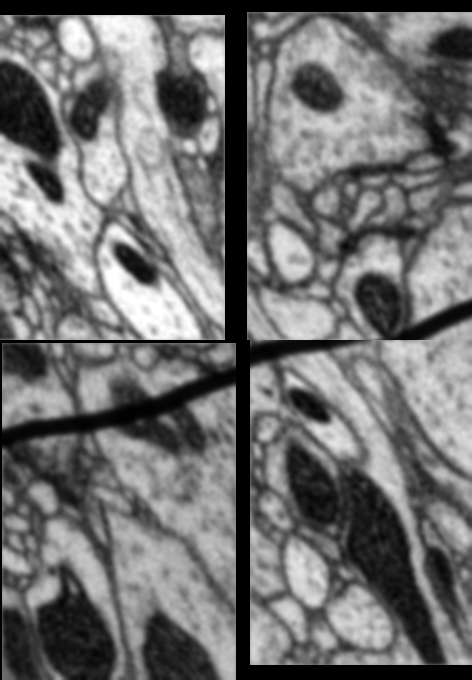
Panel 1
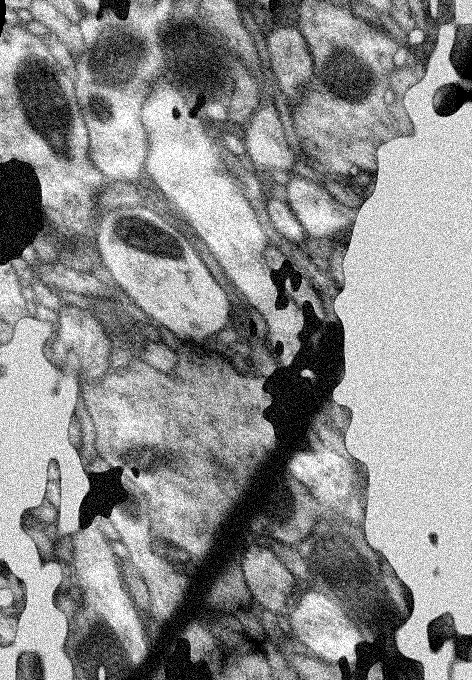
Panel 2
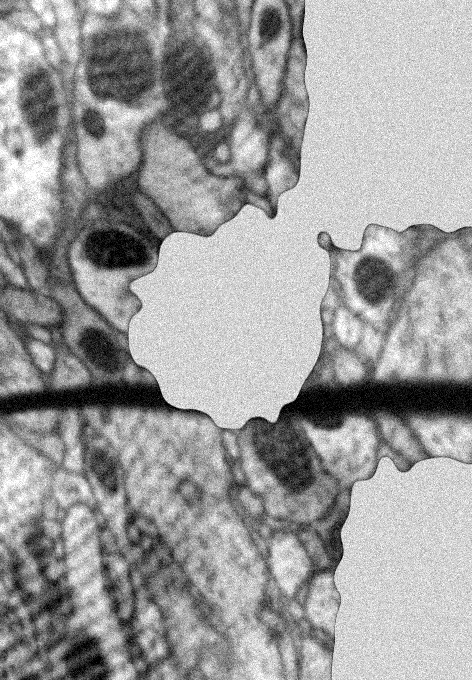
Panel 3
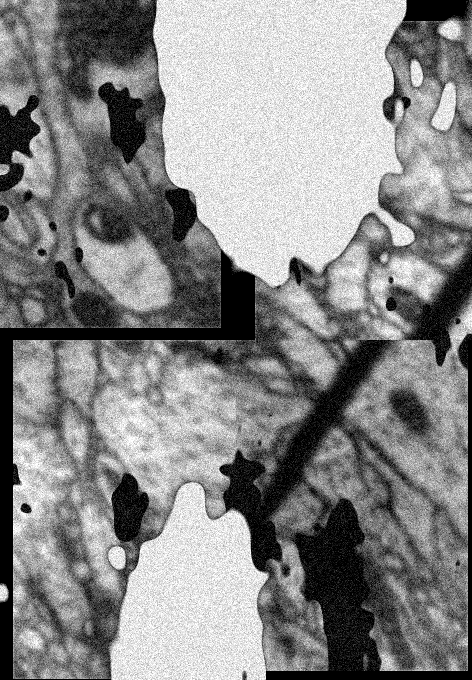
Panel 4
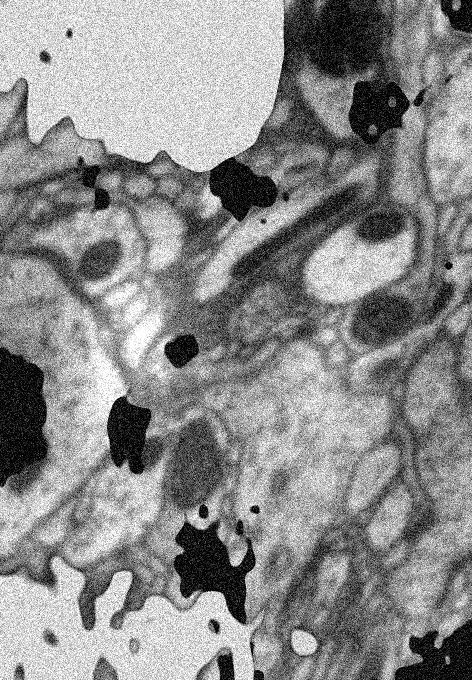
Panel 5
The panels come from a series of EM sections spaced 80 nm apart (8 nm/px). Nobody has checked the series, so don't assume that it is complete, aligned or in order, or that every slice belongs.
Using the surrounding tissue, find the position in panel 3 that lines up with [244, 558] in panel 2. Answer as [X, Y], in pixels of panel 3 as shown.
[268, 546]

